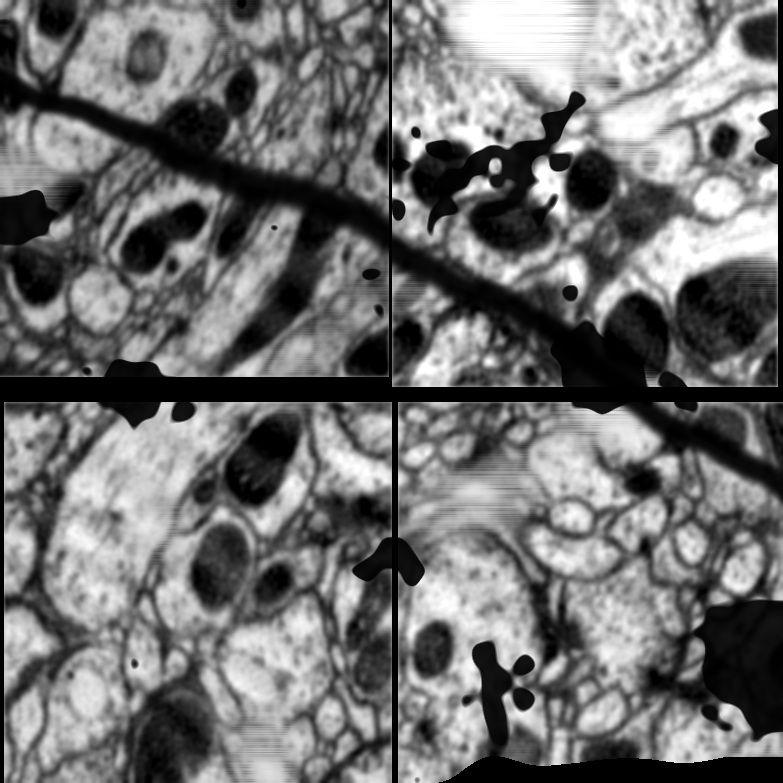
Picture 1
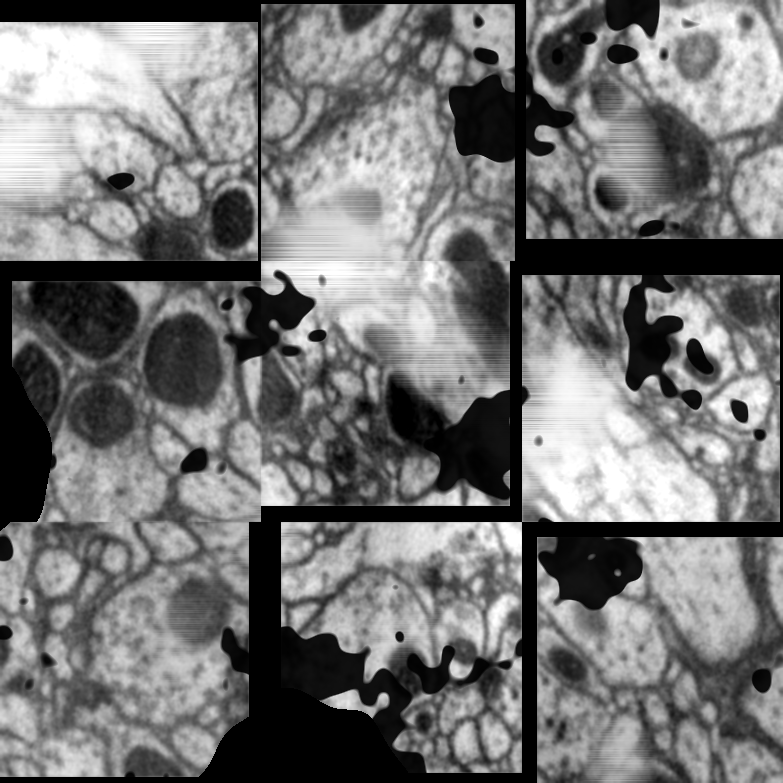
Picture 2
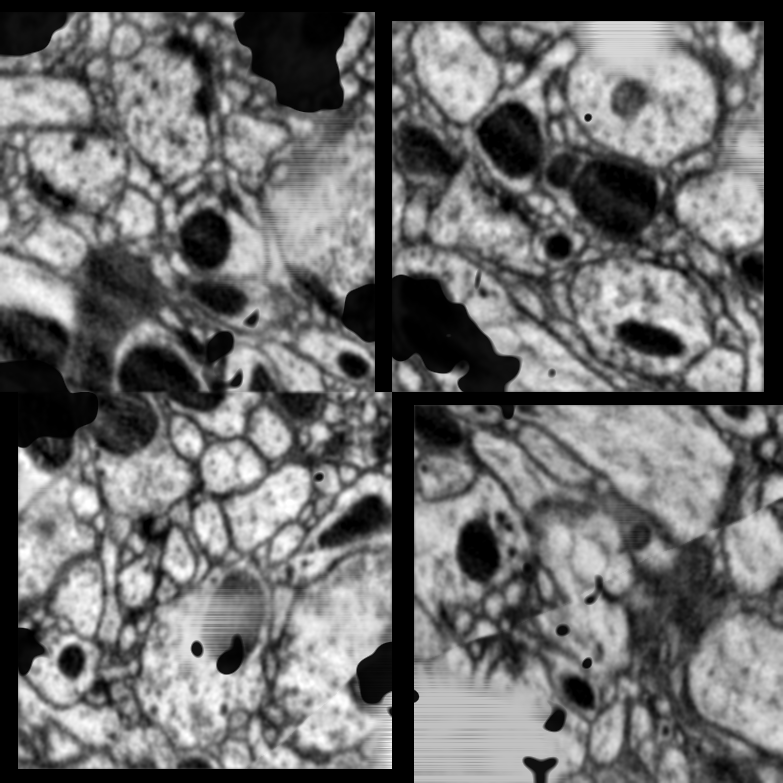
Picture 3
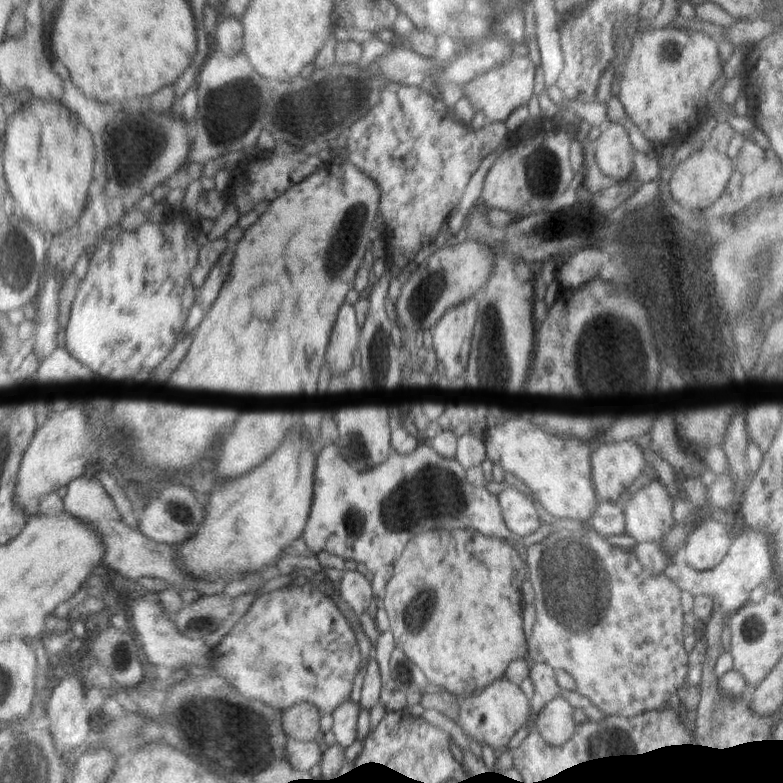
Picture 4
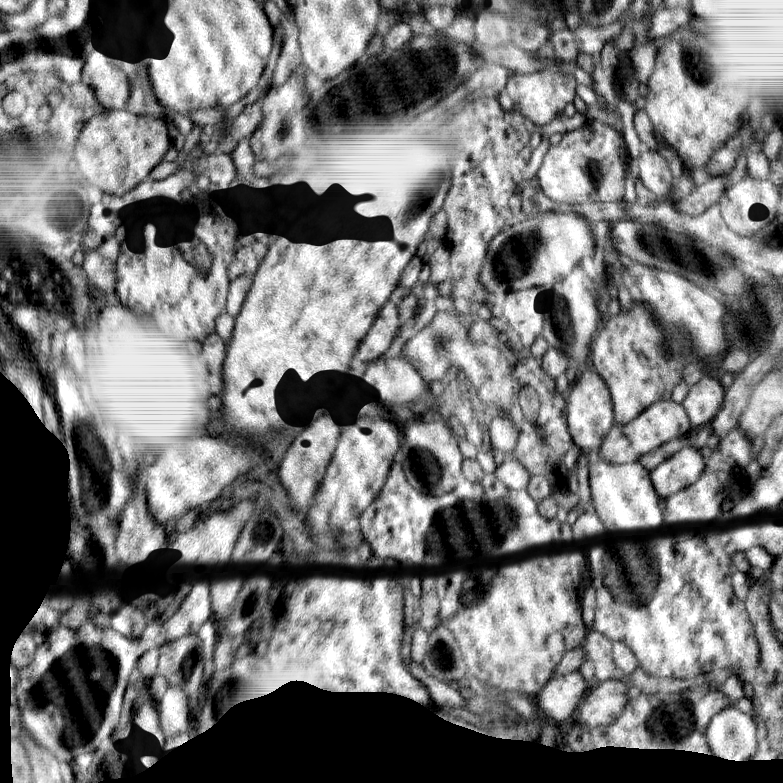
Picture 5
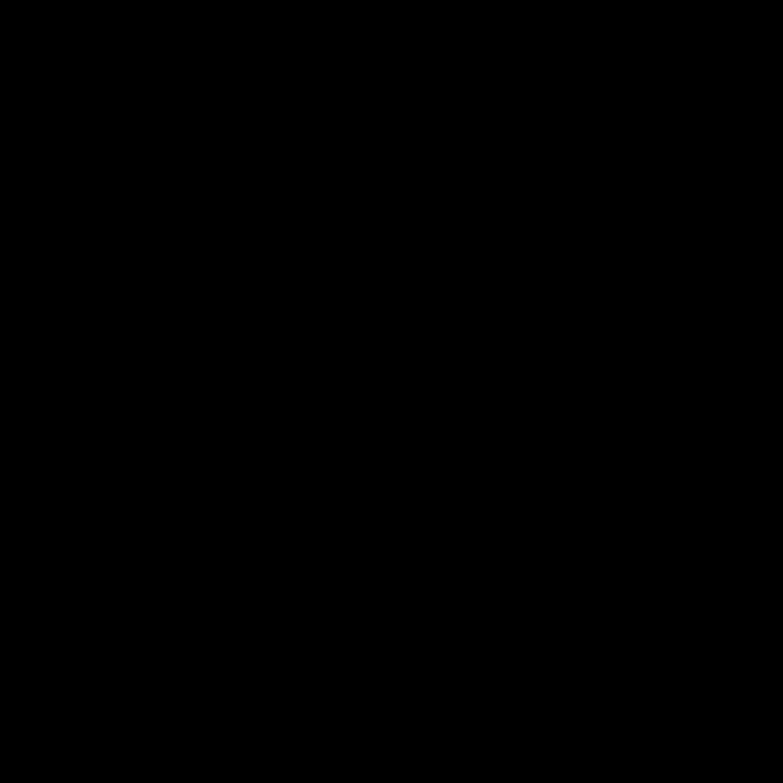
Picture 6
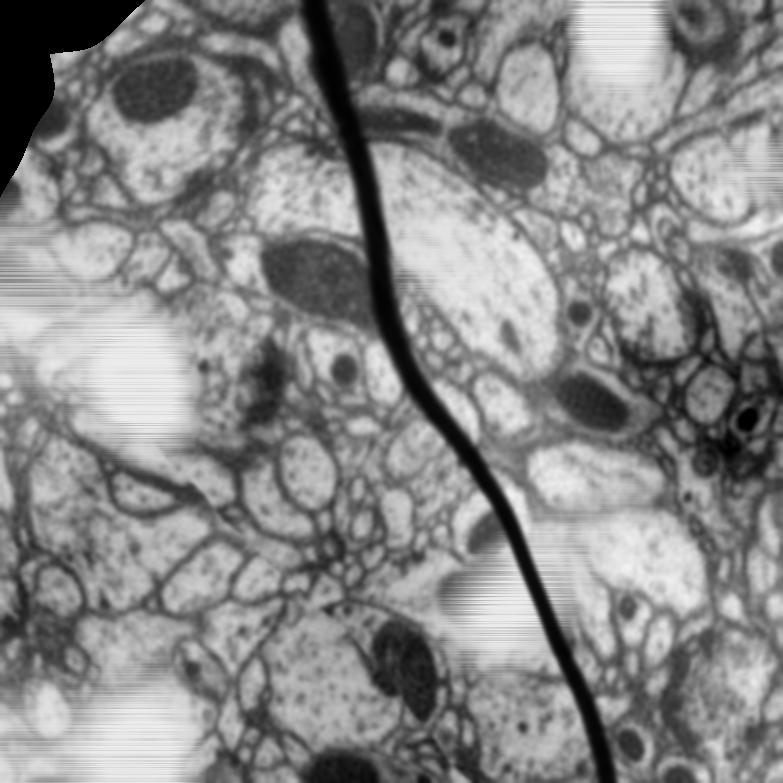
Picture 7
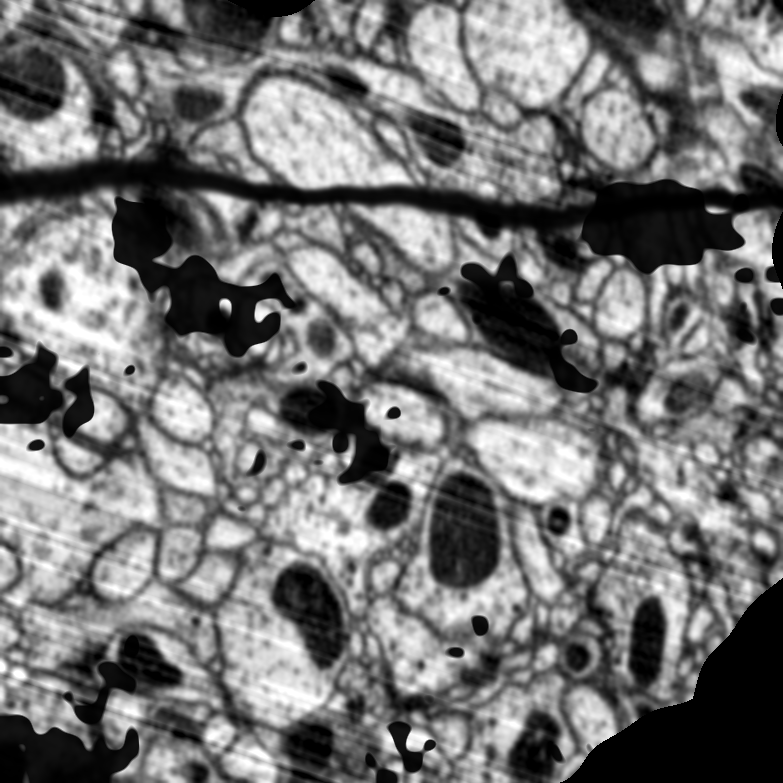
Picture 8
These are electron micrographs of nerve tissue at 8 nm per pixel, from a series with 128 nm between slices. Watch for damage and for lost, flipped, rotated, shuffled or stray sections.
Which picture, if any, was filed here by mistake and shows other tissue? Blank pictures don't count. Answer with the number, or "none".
none

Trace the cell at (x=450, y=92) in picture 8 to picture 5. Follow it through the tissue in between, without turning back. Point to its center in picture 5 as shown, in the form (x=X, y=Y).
(x=337, y=15)

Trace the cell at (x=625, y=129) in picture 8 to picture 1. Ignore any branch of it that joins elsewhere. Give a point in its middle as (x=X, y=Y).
(x=81, y=131)

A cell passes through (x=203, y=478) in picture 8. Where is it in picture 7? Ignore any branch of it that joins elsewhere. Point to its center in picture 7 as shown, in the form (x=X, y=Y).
(x=274, y=516)

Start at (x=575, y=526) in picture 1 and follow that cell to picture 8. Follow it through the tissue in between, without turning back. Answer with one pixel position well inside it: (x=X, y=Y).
(x=180, y=548)

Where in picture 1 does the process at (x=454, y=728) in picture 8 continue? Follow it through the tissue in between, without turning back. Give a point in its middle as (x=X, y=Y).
(x=298, y=744)

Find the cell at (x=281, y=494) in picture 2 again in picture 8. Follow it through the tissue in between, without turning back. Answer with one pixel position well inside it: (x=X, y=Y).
(x=118, y=574)

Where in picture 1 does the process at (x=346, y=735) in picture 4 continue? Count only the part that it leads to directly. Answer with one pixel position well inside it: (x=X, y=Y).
(x=330, y=719)

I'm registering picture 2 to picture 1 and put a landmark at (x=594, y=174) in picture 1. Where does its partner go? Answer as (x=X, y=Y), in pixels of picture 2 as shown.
(x=220, y=216)

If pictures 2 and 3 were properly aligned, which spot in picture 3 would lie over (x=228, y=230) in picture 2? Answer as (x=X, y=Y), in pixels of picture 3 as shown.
(x=191, y=252)

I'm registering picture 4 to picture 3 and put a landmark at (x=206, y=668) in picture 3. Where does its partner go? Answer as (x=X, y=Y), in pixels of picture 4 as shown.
(x=606, y=630)

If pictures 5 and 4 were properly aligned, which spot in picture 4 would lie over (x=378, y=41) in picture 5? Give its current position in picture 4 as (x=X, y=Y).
(x=308, y=52)

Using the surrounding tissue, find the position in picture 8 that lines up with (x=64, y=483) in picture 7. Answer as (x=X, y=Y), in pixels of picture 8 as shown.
(x=17, y=458)

